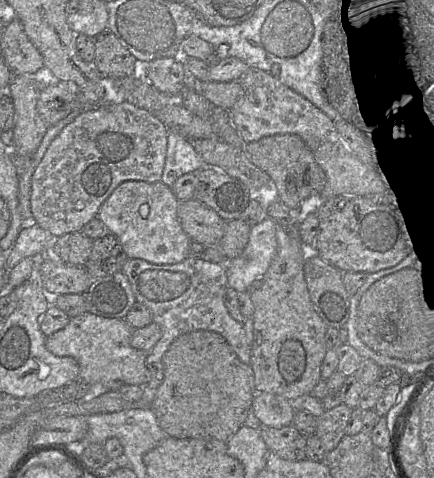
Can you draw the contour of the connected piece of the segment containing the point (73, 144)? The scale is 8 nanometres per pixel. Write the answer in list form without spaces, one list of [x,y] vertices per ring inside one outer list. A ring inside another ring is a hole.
[[[125,100],[86,108],[53,139],[31,180],[32,221],[52,235],[81,231],[97,216],[99,208],[124,181],[158,182],[167,154],[169,129],[153,113]]]

